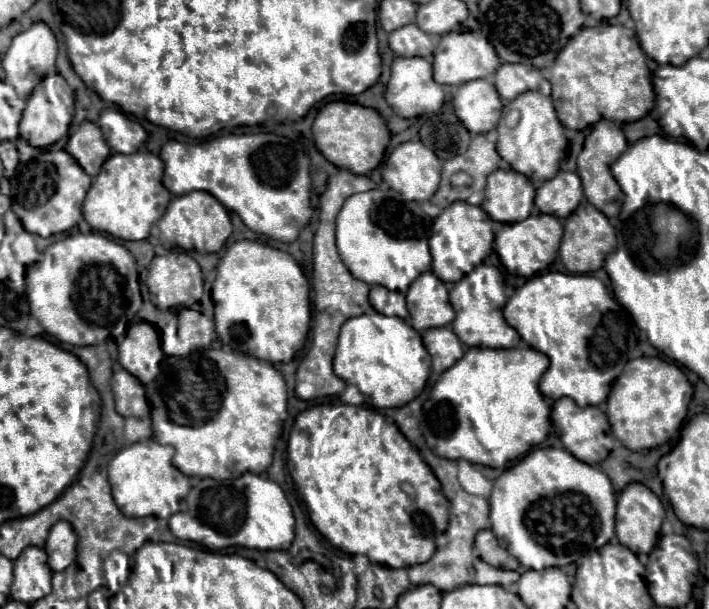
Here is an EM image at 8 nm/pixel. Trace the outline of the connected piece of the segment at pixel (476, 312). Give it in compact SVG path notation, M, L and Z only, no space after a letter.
M482 263L471 273L459 280L449 292L455 320L453 332L457 332L459 340L465 346L481 346L481 348L517 348L521 344L519 334L511 328L503 318L503 308L507 301L505 282L501 272L494 266Z

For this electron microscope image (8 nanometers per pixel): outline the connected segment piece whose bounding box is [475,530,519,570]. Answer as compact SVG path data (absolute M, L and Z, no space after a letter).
M479 530L477 532L475 550L477 550L481 560L485 560L487 564L491 564L495 568L505 568L505 570L517 570L519 568L519 562L509 552L505 552L505 548L499 546L499 542L491 530Z

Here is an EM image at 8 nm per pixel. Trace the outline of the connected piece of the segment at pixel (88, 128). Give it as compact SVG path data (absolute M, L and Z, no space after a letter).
M83 122L79 130L69 138L65 150L81 164L89 176L97 176L111 150L103 140L101 128L93 122Z

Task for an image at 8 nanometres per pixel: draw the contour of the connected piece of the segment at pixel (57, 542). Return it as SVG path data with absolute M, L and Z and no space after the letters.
M61 520L53 524L47 536L47 542L45 542L45 552L49 556L49 568L53 572L61 572L69 564L73 564L77 556L75 546L77 546L77 534L73 532L69 522Z

